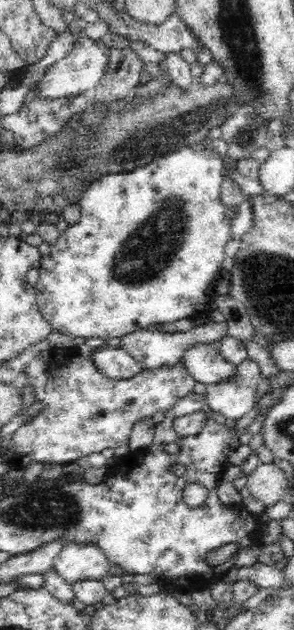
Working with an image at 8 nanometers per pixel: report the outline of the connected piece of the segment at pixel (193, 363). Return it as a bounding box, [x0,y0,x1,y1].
[182,343,237,386]

